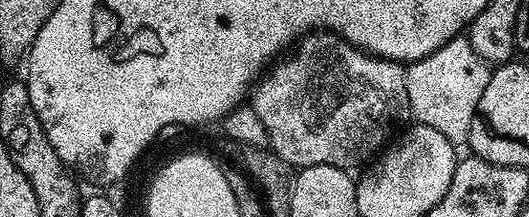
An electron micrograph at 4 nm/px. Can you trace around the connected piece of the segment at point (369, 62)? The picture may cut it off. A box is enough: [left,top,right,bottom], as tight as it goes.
[248,31,410,169]

